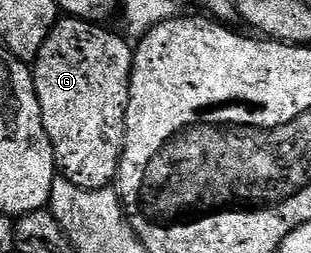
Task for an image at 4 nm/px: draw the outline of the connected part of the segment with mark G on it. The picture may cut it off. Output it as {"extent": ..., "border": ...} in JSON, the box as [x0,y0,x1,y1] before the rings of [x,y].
{"extent":[33,18,133,190],"border":[[[63,18],[56,23],[55,27],[52,28],[51,33],[49,34],[49,38],[44,42],[41,46],[41,50],[39,51],[39,57],[33,61],[33,75],[35,77],[35,93],[37,94],[37,98],[39,99],[39,105],[41,106],[41,118],[43,119],[43,125],[45,126],[45,130],[49,134],[49,142],[51,145],[55,147],[55,163],[57,165],[58,171],[61,173],[63,180],[68,180],[69,182],[73,182],[77,186],[81,186],[82,188],[88,188],[89,190],[97,190],[98,188],[108,187],[118,177],[119,175],[119,159],[123,157],[123,135],[127,132],[127,103],[129,102],[129,90],[131,89],[131,61],[133,59],[133,48],[132,45],[127,45],[128,41],[124,39],[122,35],[118,36],[115,32],[110,32],[107,29],[107,26],[104,26],[99,22],[92,22],[89,20],[80,20],[78,18]]]}

